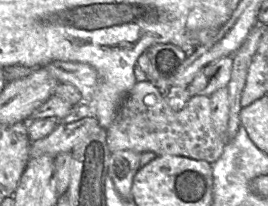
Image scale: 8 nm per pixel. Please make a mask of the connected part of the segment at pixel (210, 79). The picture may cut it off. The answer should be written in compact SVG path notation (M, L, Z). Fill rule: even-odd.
M227 56L211 62L204 67L188 86L194 96L210 96L217 90L227 87L232 74L233 57Z

